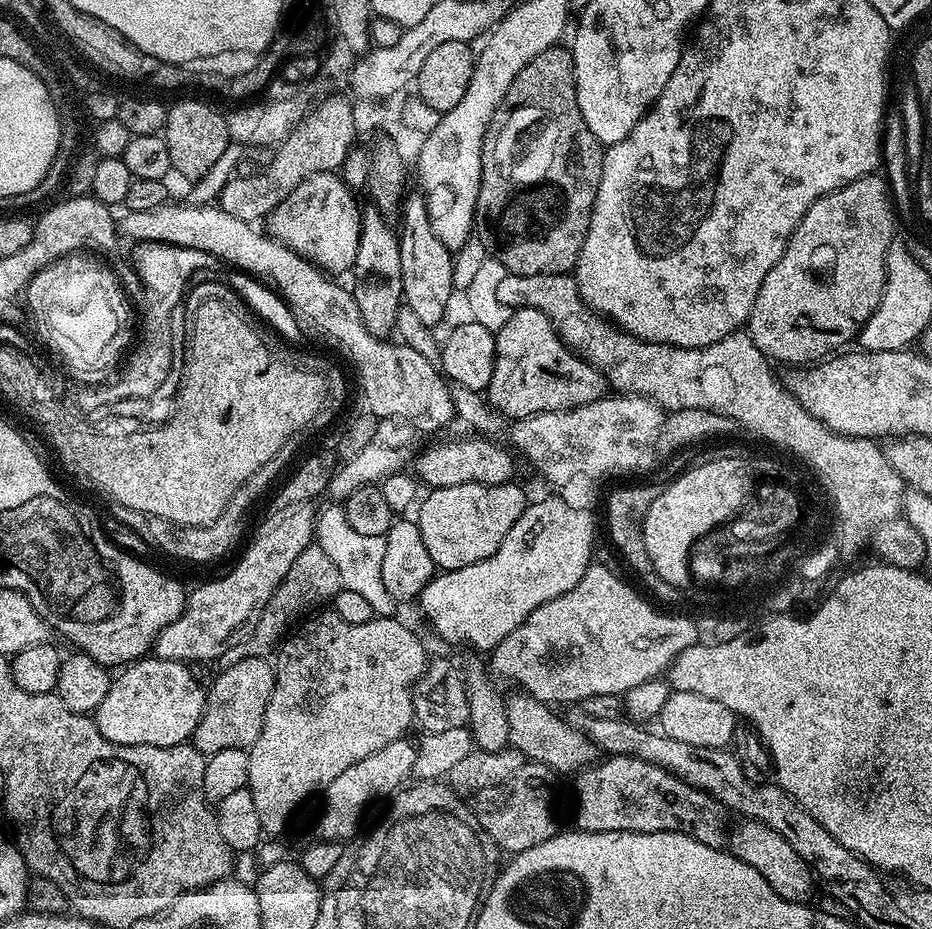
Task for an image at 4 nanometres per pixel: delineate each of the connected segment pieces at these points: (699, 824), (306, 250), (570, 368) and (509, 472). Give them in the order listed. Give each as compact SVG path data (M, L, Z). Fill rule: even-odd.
M608 756L599 762L587 767L583 772L575 777L576 780L576 824L575 827L582 832L641 832L642 834L658 834L659 832L677 832L678 834L686 834L690 838L694 838L698 842L702 842L711 848L723 849L726 844L726 828L724 832L724 815L726 809L723 804L715 800L708 792L698 790L694 786L690 786L686 782L682 782L682 778L678 778L674 774L667 772L662 766L654 766L650 762L646 762L642 758L634 758L633 756Z
M319 172L318 174L311 175L310 178L306 178L295 187L294 190L279 204L278 207L271 212L270 216L267 217L266 225L268 224L267 231L273 239L282 241L283 244L287 245L288 248L294 249L296 253L300 256L306 257L313 264L319 266L323 271L330 274L336 274L332 272L344 272L348 271L355 265L358 250L358 238L361 237L361 222L360 218L362 215L361 209L358 210L358 204L354 198L355 193L350 189L350 187L345 183L343 177L336 172Z
M525 307L513 310L509 321L495 334L494 374L490 376L486 400L509 421L586 406L609 391L604 374L564 343L542 310Z
M472 434L469 437L469 440L440 440L437 444L430 445L417 460L415 457L415 475L425 485L428 483L429 489L463 484L509 483L516 472L516 464L512 461L513 453L507 447L499 448L496 442L480 434Z

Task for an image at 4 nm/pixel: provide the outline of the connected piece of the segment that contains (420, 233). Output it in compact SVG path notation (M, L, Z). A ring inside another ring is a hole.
M405 195L402 201L404 225L399 225L400 253L402 254L403 303L427 328L435 329L444 320L444 311L452 300L452 256L453 253L434 234L430 226L430 214L426 210L423 195Z

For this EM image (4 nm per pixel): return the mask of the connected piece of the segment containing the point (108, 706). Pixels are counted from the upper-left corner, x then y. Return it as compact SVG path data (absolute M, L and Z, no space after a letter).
M141 658L125 667L121 676L112 681L106 698L95 710L94 719L102 738L115 744L149 744L169 748L175 744L191 741L194 730L204 713L205 689L200 688L196 676L187 663L178 660L157 660Z

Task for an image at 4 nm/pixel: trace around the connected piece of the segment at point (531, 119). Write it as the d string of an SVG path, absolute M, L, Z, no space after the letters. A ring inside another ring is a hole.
M564 46L542 50L542 54L522 66L510 90L506 90L506 98L502 98L500 109L488 123L484 135L482 163L500 164L500 180L504 180L508 188L512 188L512 196L524 196L524 192L548 192L548 188L556 188L556 192L564 192L564 196L568 198L568 208L562 226L554 228L550 234L538 240L538 244L518 244L504 252L504 261L501 264L508 274L568 274L575 269L582 242L586 238L586 230L590 226L590 214L594 198L598 194L598 182L602 178L604 161L604 148L600 141L594 138L590 126L586 126L586 118L582 118L578 110L576 97L576 75L571 51Z

